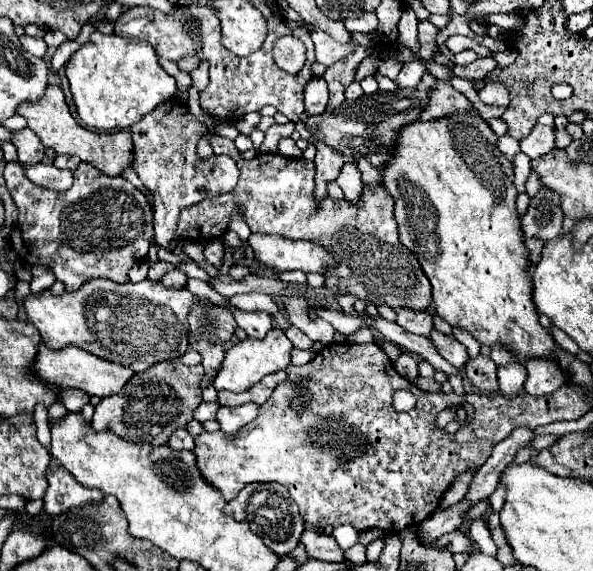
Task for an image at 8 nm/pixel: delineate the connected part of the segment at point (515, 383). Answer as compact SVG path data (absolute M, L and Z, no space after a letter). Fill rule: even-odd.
M510 362L508 366L500 366L498 368L498 384L500 384L500 392L508 398L512 396L518 396L524 388L524 382L526 382L528 374L526 374L526 368L524 364L516 364L516 362Z

